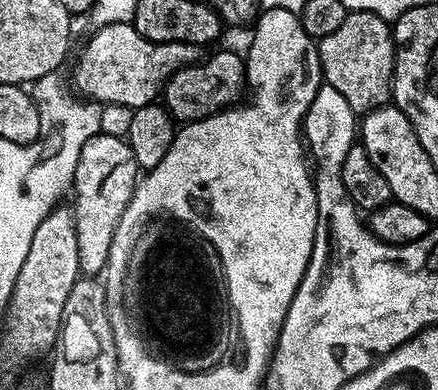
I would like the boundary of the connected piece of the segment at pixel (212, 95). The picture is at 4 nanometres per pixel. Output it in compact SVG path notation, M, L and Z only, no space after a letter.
M215 52L204 64L188 63L186 68L175 72L167 81L161 96L165 107L179 122L203 120L234 105L245 89L245 60L235 52Z

